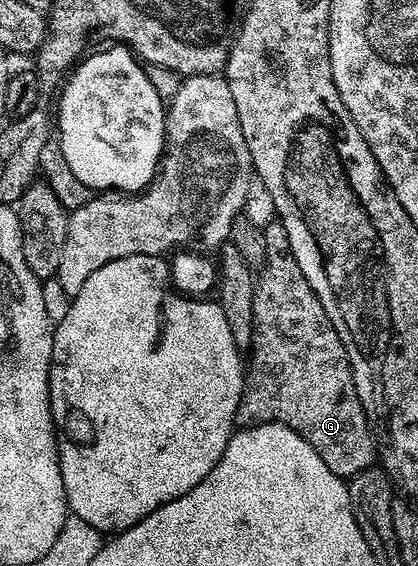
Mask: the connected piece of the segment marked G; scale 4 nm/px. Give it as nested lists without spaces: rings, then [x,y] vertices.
[[[276,221],[263,228],[267,246],[267,262],[263,264],[255,280],[253,293],[253,337],[249,354],[251,363],[245,367],[243,396],[237,405],[235,422],[240,428],[257,427],[260,423],[284,423],[296,431],[340,477],[360,475],[377,459],[377,440],[367,421],[367,414],[353,385],[351,362],[345,353],[345,345],[317,293],[305,281],[301,265],[291,252],[283,224]]]

